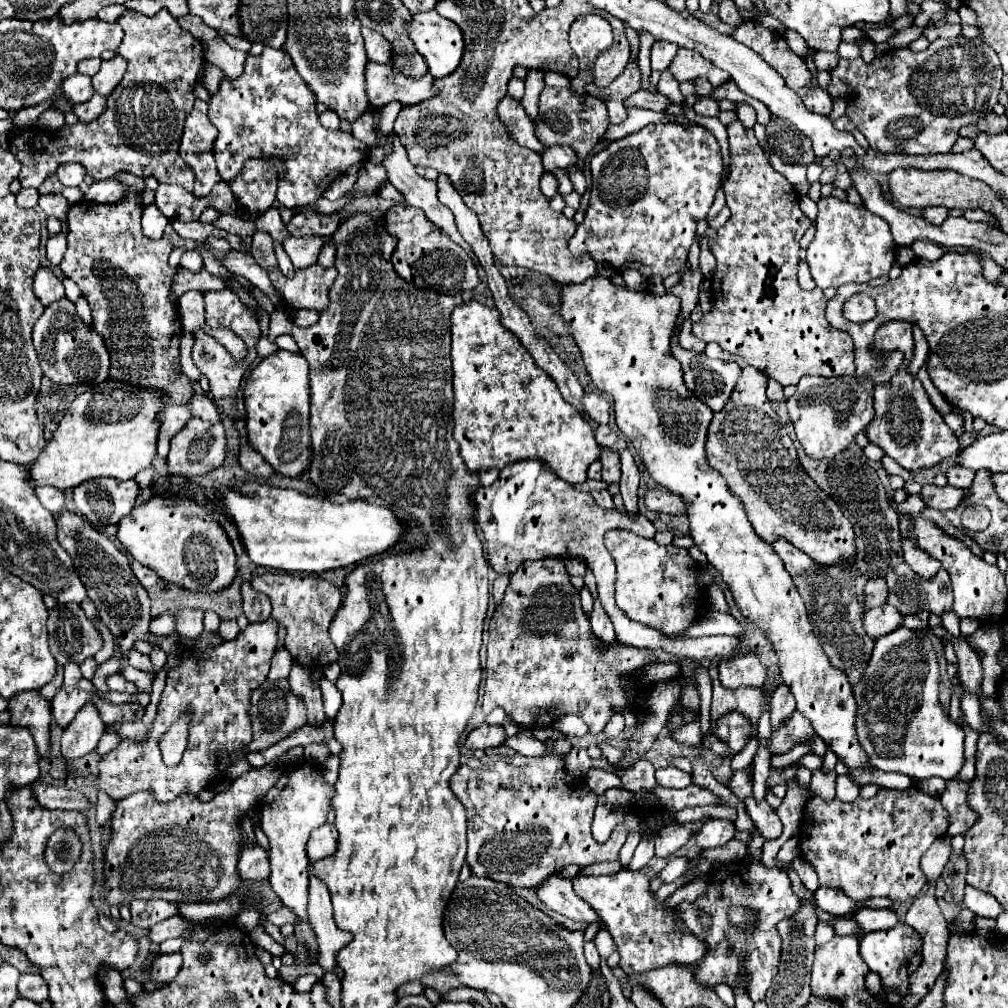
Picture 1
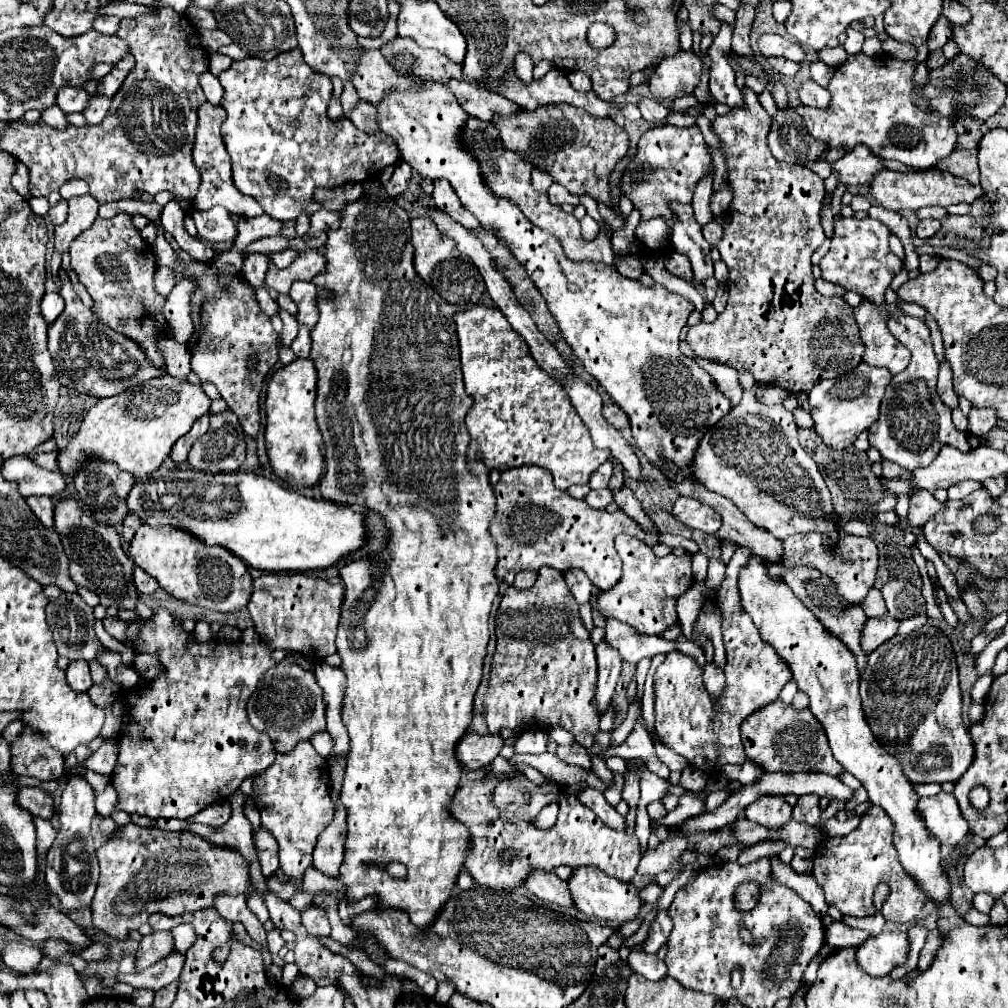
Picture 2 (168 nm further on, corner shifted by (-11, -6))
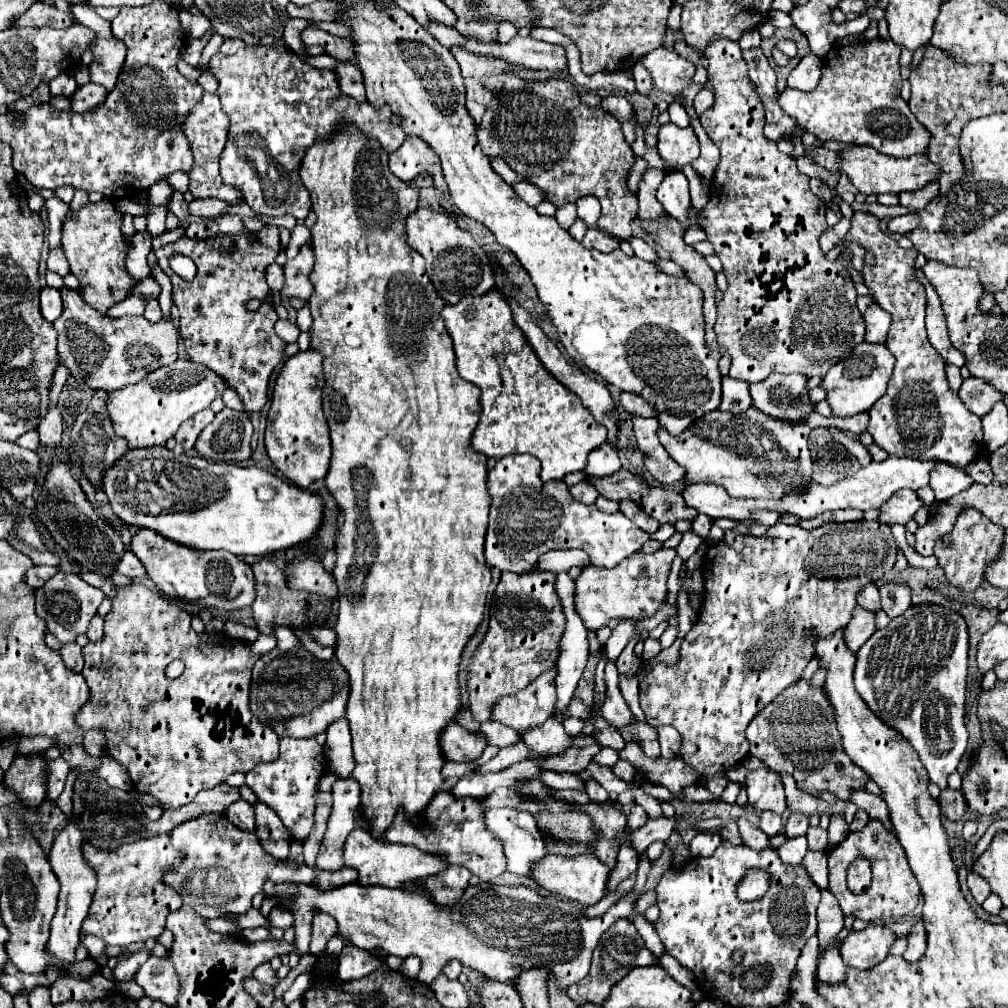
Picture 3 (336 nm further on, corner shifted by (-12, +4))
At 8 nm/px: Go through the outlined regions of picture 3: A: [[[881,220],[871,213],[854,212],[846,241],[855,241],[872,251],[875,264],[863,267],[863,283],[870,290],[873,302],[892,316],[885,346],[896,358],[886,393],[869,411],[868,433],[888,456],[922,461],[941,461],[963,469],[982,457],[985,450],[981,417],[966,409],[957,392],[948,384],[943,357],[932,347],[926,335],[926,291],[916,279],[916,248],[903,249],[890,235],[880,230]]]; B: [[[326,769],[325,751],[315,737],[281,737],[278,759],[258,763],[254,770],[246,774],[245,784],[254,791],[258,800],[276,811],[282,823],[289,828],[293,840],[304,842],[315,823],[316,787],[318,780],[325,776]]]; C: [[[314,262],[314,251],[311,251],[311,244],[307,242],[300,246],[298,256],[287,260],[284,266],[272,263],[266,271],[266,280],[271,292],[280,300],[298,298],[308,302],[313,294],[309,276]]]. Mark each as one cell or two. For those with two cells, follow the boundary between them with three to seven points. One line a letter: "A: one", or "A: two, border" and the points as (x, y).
A: one
B: one
C: two, border (283, 266), (284, 284), (277, 295)

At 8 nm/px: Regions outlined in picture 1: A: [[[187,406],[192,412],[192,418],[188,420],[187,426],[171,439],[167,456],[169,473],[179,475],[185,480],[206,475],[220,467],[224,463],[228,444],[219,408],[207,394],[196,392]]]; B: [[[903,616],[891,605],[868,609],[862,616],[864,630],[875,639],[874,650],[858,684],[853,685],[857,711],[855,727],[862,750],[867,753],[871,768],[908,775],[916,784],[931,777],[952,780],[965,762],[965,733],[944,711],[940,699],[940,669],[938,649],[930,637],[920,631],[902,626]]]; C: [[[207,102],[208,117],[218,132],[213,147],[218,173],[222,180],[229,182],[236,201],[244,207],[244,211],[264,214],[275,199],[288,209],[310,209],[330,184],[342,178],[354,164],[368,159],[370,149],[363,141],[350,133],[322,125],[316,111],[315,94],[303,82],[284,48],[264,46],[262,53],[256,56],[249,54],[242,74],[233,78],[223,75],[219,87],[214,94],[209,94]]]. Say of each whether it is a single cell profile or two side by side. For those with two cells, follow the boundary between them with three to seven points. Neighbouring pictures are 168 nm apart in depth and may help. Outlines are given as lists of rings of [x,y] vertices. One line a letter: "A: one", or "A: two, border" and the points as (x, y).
A: one
B: two, border (901, 626), (882, 634), (875, 640)
C: two, border (228, 181), (239, 173), (243, 164), (249, 158), (266, 158), (277, 173), (277, 198)

